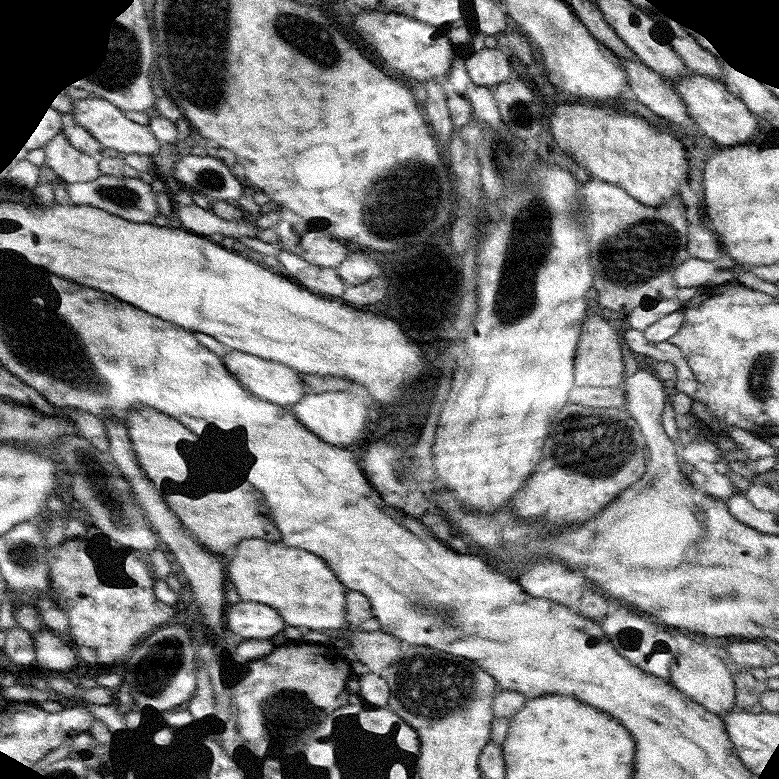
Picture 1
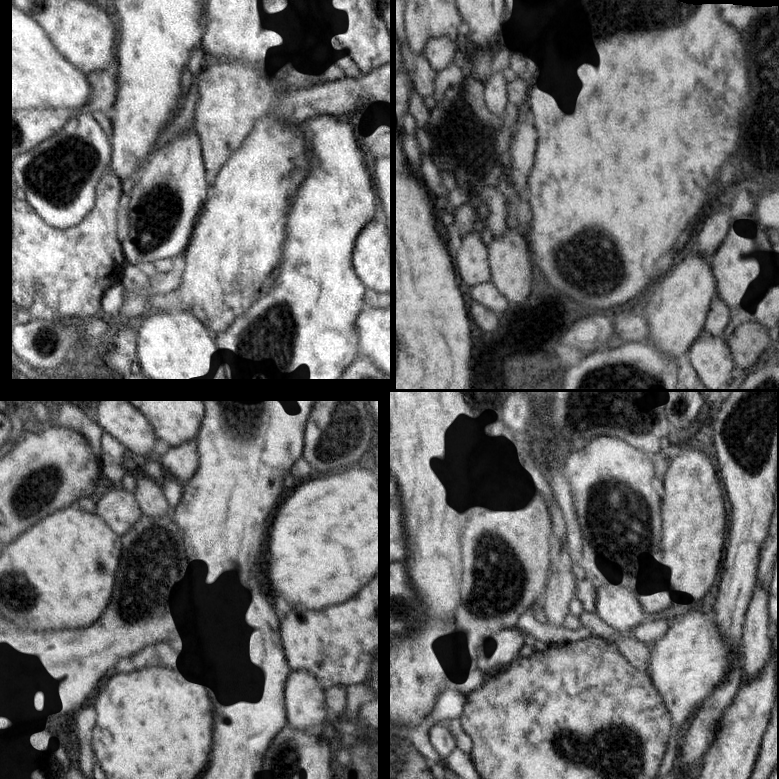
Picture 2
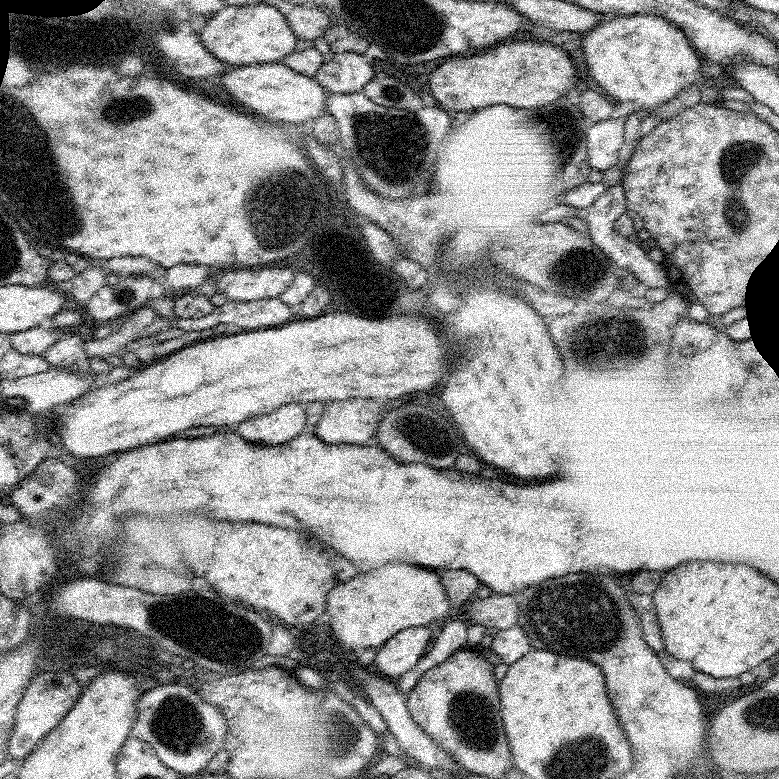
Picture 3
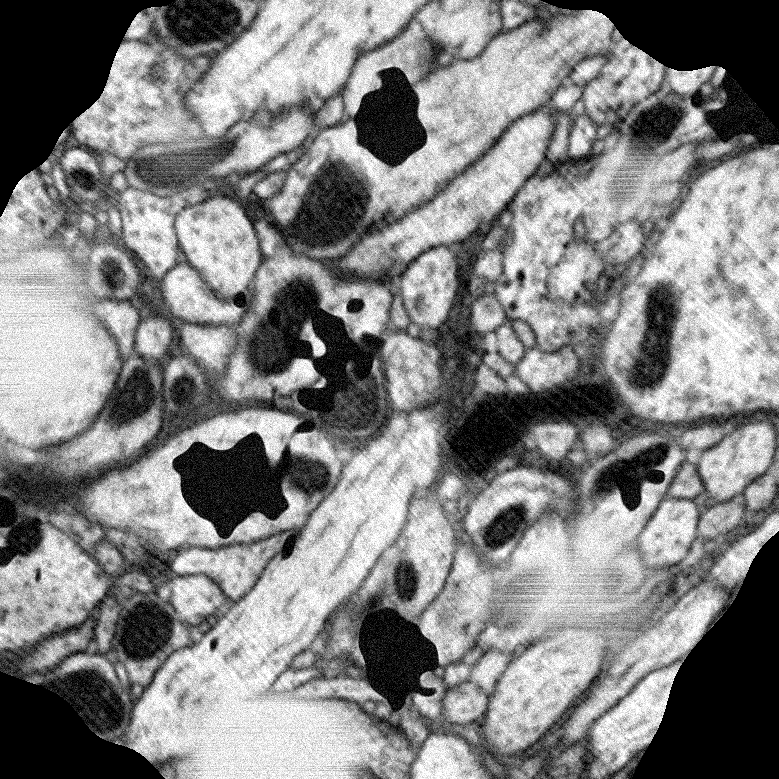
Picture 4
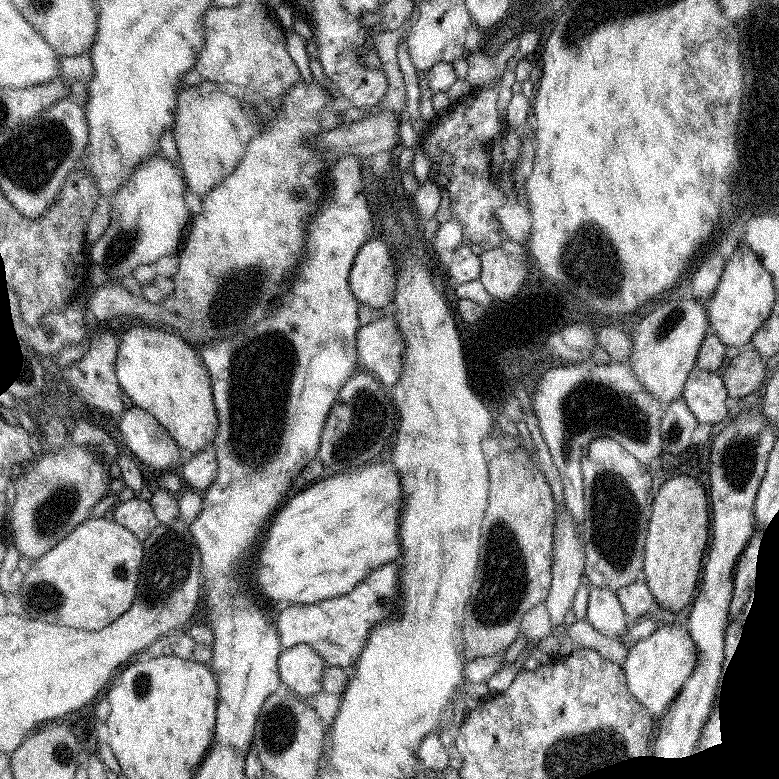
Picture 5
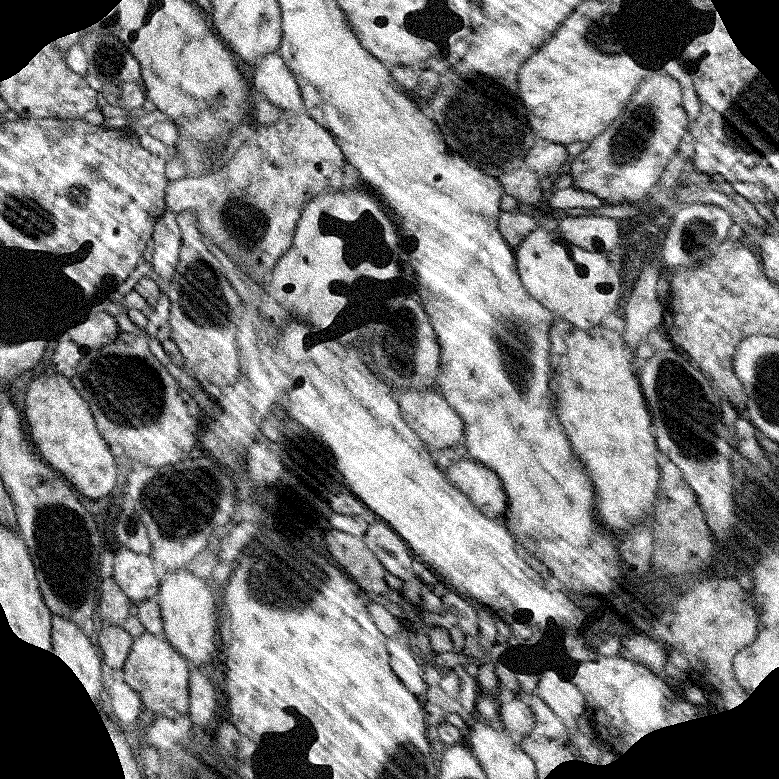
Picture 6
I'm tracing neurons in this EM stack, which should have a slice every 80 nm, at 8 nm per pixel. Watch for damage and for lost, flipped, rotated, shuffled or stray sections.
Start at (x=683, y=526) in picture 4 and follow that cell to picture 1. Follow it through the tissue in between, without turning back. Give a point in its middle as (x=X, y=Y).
(x=490, y=66)

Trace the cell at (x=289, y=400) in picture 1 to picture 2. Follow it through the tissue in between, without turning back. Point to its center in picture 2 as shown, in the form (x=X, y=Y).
(x=374, y=257)

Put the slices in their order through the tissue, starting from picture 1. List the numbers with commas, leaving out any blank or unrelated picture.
1, 3, 6, 2, 5, 4

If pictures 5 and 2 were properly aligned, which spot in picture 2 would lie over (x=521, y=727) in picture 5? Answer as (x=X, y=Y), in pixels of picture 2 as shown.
(x=527, y=709)

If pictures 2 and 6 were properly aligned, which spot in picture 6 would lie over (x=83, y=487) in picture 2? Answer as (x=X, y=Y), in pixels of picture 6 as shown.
(x=593, y=158)

